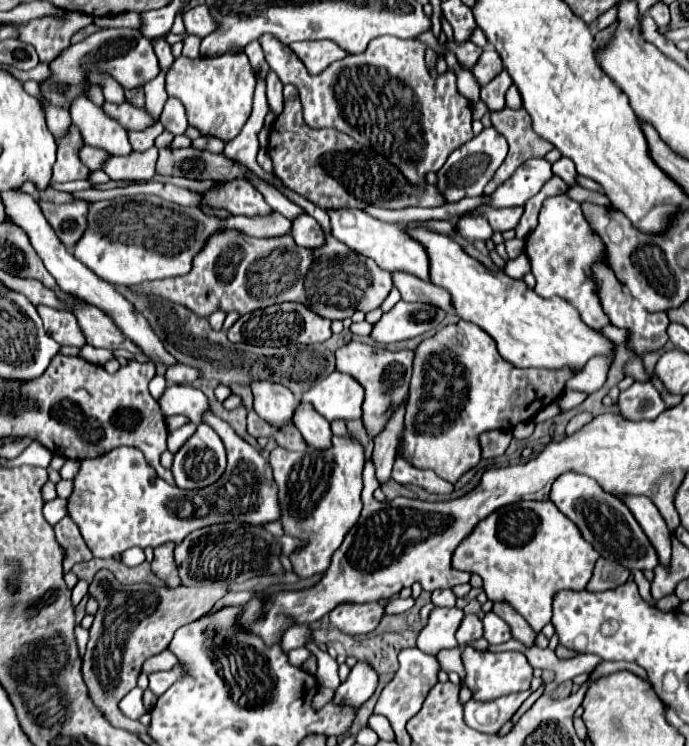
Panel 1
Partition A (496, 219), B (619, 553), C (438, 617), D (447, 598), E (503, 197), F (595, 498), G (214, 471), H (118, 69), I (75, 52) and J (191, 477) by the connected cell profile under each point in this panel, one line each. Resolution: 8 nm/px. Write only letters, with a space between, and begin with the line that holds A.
A
B F
C
D
E
G J
H I

